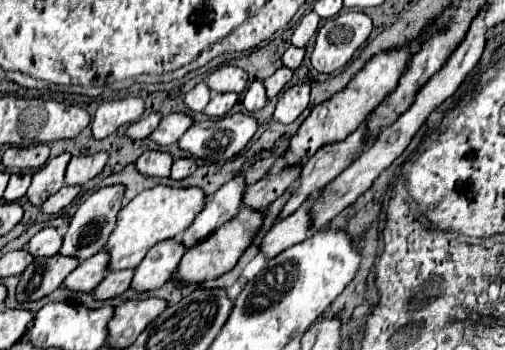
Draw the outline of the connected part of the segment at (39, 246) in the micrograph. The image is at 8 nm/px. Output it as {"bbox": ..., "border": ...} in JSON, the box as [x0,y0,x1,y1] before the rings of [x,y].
{"bbox":[28,228,62,256],"border":[[[42,228],[30,242],[28,242],[28,252],[34,256],[52,256],[60,250],[62,246],[62,236],[56,228]]]}

